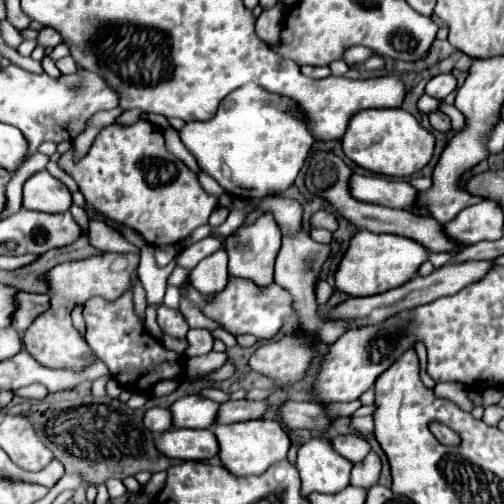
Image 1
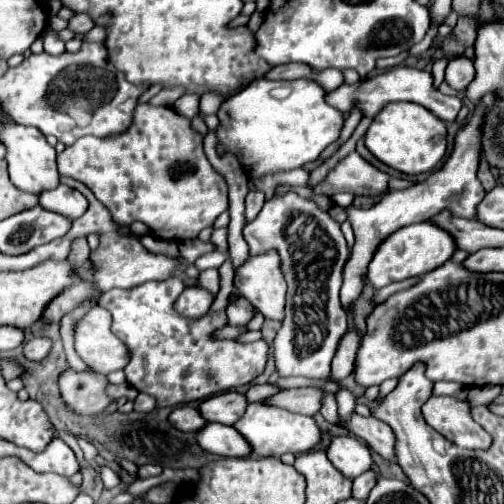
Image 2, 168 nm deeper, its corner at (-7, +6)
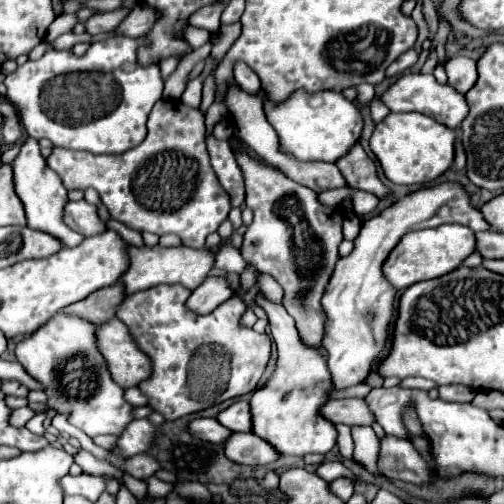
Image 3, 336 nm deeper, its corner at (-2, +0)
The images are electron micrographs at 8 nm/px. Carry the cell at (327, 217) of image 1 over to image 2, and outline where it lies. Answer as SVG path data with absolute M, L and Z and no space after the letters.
M477 106L473 110L473 114L469 116L467 124L457 132L455 148L453 148L453 154L449 156L449 160L443 164L443 168L439 172L433 172L427 180L417 182L403 190L393 190L367 210L359 210L355 206L347 208L349 222L355 232L355 244L353 244L349 260L343 268L343 286L341 286L341 304L343 306L349 308L361 296L363 286L365 286L365 276L367 276L367 264L371 262L379 244L395 230L399 230L407 224L413 224L413 222L429 220L443 210L449 210L453 216L459 216L459 218L477 218L477 204L485 196L485 190L483 190L481 182L477 180L477 166L479 166L479 156L481 156L481 142L479 142L479 138L481 138L479 124L481 122L483 122L483 116L479 116L479 106Z

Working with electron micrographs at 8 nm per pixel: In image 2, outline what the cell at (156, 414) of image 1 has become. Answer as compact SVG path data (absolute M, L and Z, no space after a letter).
M177 406L177 408L171 412L169 422L171 422L177 430L191 432L191 434L199 432L199 430L207 424L207 420L205 420L205 418L199 414L199 410L193 408L193 406Z

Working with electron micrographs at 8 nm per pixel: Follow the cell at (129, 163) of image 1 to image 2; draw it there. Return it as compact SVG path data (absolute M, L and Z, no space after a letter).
M139 104L137 110L135 110L135 116L133 116L133 124L131 124L131 128L129 128L125 134L113 136L113 138L83 136L83 138L79 138L75 144L67 146L67 148L57 156L57 166L59 166L59 174L61 174L61 176L69 176L69 178L73 178L73 180L79 180L79 182L83 182L87 188L91 188L93 194L95 194L95 198L113 214L113 218L115 218L119 224L129 226L131 222L141 220L141 222L145 222L145 224L151 228L151 234L153 234L153 236L163 238L163 240L189 240L189 238L197 238L197 234L199 234L203 228L213 226L213 222L217 220L217 216L229 208L227 182L225 182L225 178L219 178L219 172L207 162L207 156L205 156L205 152L203 152L203 136L191 128L191 120L189 120L189 118L181 116L179 112L175 112L175 110L169 108L169 106Z

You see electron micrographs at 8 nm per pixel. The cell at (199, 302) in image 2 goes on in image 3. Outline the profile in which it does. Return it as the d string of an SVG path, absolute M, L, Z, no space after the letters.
M206 278L196 290L192 290L186 306L196 314L212 312L222 300L230 298L232 288L228 286L226 278Z

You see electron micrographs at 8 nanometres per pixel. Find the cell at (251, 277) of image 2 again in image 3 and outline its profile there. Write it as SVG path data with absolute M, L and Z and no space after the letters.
M258 292L254 302L268 316L272 338L278 348L278 364L270 380L250 398L252 434L266 440L280 456L304 456L310 452L326 454L336 444L336 430L332 422L318 414L318 408L328 400L326 392L332 386L330 370L318 350L302 344L294 328L294 318L284 306L268 300L264 292Z

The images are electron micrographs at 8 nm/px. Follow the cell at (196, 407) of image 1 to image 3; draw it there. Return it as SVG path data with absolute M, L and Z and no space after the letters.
M238 400L230 404L226 410L222 410L216 420L234 432L248 432L250 430L250 406L244 400Z

